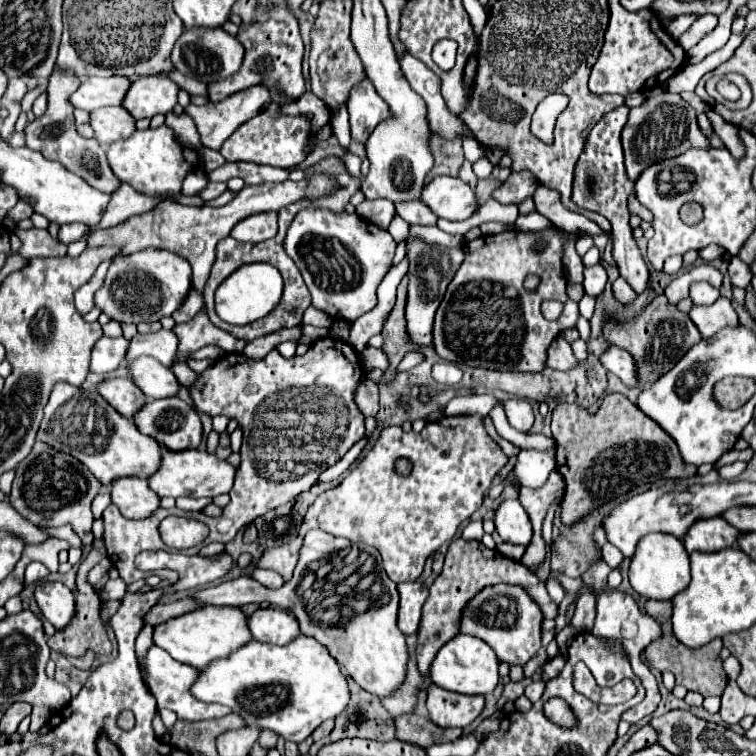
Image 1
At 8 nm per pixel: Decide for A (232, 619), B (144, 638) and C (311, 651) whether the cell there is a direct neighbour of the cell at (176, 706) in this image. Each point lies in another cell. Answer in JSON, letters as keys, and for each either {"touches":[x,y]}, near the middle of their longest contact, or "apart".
{"A":{"touches":[175,658]},"B":{"touches":[145,653]},"C":{"touches":[204,700]}}

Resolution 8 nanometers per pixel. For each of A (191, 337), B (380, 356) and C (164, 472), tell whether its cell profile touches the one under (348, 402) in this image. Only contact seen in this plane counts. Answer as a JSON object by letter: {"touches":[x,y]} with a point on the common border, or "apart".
{"A":{"touches":[234,352]},"B":{"touches":[361,363]},"C":{"touches":[233,480]}}

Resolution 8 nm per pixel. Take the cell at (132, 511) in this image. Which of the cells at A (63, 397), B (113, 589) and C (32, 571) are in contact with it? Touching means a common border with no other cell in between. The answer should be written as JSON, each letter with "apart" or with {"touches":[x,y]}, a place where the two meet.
{"A":{"touches":[127,476]},"B":"apart","C":"apart"}

